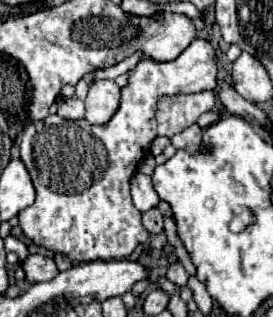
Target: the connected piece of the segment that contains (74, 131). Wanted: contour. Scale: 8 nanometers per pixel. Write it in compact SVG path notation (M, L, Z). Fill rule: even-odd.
M196 38L178 58L170 62L156 62L142 58L128 76L128 84L120 90L120 106L116 114L102 126L88 124L82 120L62 120L60 116L48 116L40 122L32 122L22 132L20 158L26 164L34 188L36 202L18 212L18 222L26 238L36 246L44 246L50 252L66 252L74 262L92 260L124 260L128 258L140 240L148 240L148 230L142 226L142 214L134 208L130 198L130 178L134 176L140 160L150 154L152 140L156 138L154 104L158 96L194 94L204 90L216 90L216 60L214 48L208 40Z

